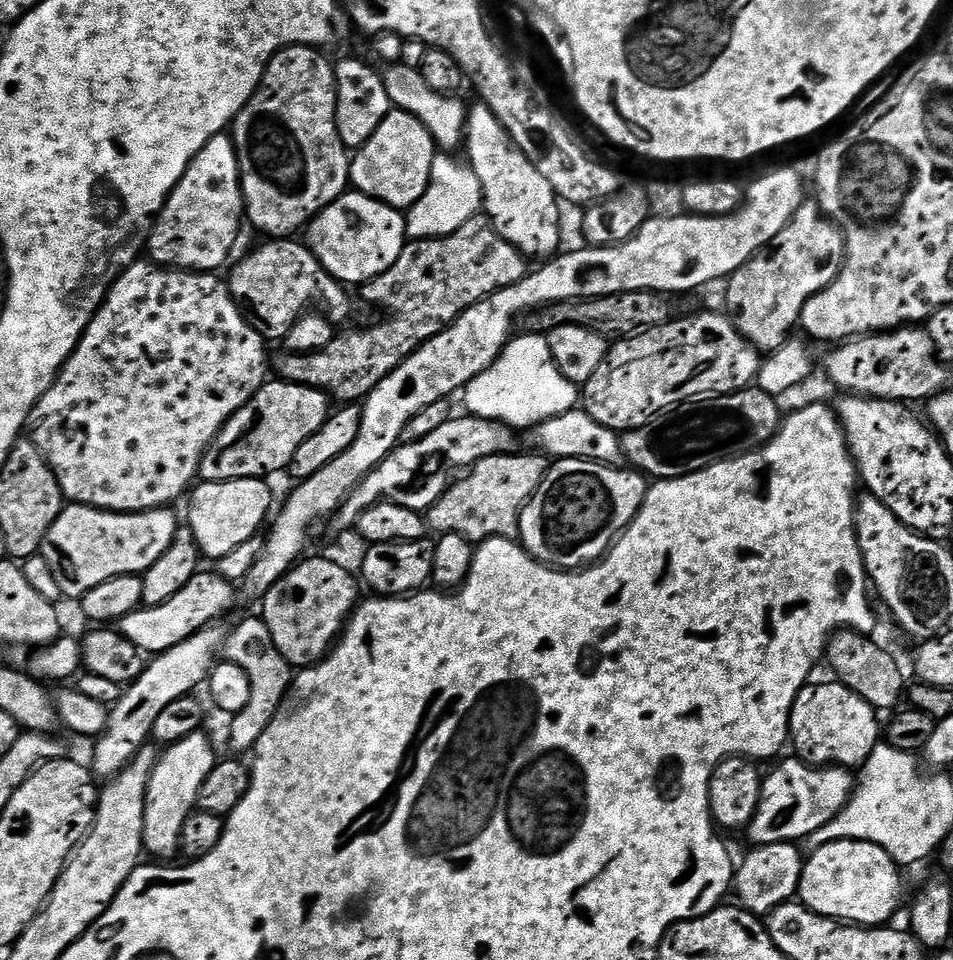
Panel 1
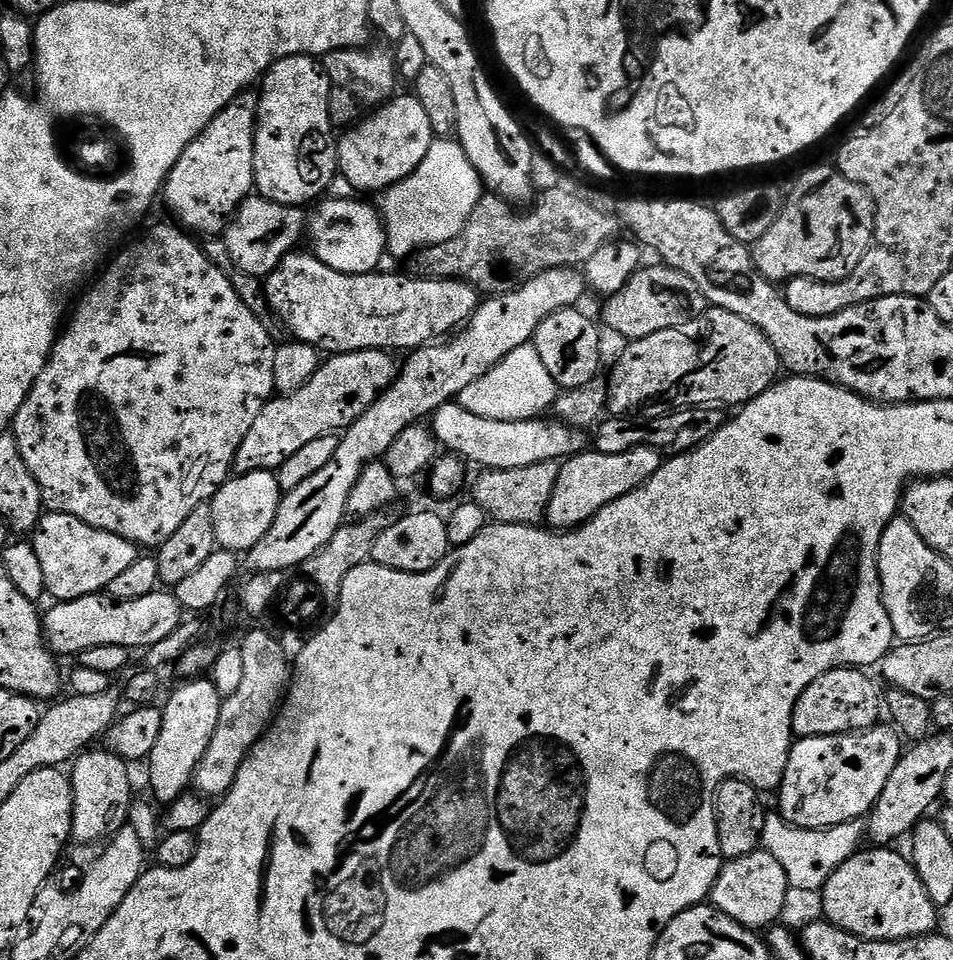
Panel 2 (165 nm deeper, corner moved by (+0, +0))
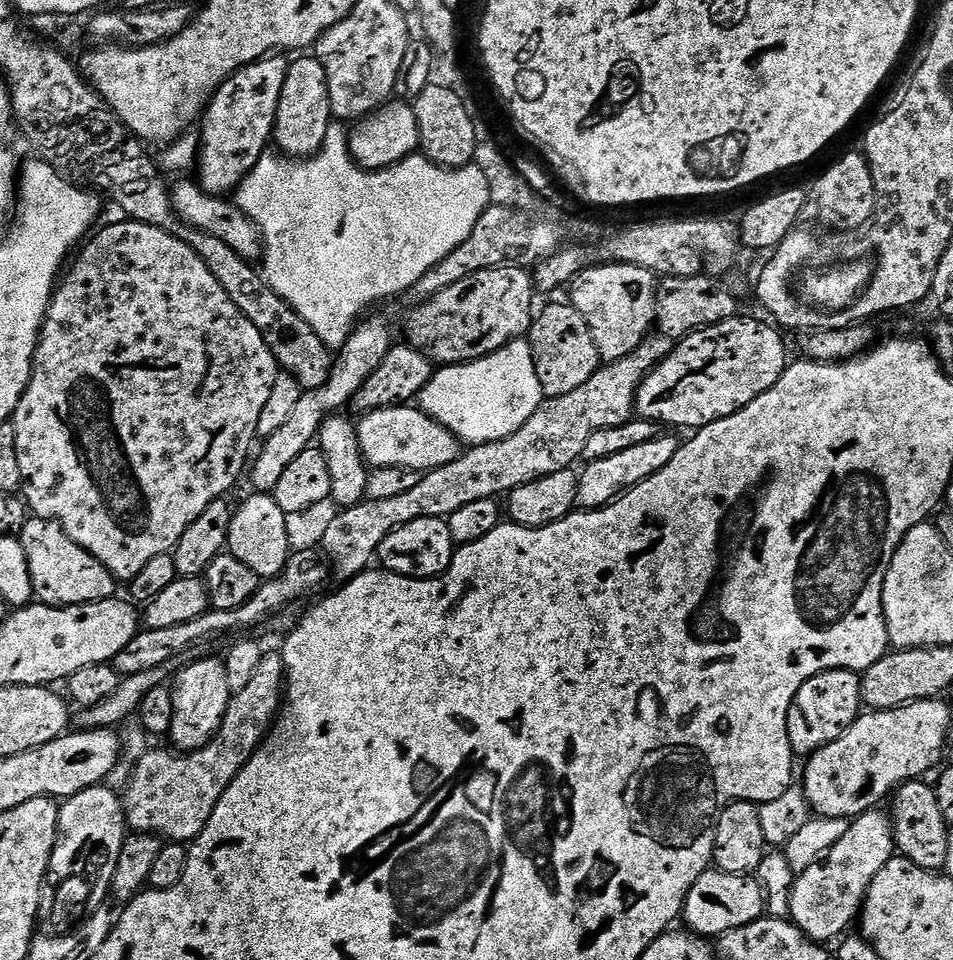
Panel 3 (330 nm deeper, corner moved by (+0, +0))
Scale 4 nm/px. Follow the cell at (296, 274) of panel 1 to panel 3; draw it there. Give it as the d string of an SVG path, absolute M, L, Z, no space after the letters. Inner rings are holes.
M505 266L478 270L478 274L470 274L470 278L462 278L462 282L454 282L454 286L446 286L446 290L438 290L428 300L413 303L408 317L404 320L403 339L411 348L416 348L433 365L468 364L472 360L480 360L491 352L498 351L512 340L527 337L534 319L534 276L527 267Z

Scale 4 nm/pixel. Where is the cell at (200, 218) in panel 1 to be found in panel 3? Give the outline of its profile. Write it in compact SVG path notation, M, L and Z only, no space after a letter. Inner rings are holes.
M273 54L247 64L213 92L202 116L204 125L198 131L198 183L211 196L227 197L235 193L269 147L288 73L289 61L283 59L283 55Z

